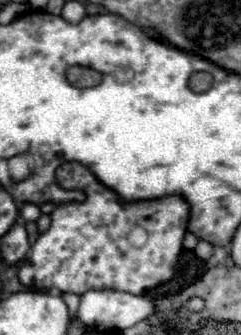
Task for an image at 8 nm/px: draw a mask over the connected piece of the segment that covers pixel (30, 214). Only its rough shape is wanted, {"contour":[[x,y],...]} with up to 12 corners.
{"contour":[[32,203],[24,204],[20,216],[26,222],[37,221],[40,208]]}

